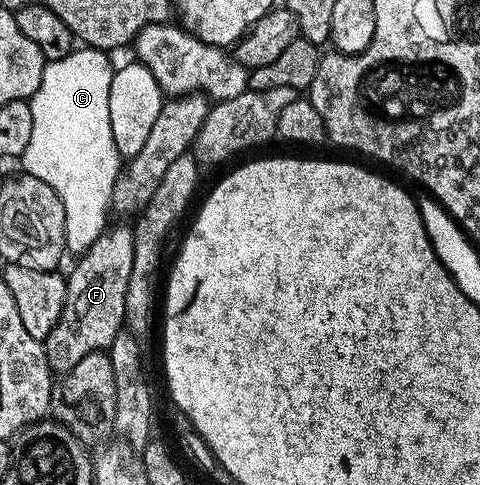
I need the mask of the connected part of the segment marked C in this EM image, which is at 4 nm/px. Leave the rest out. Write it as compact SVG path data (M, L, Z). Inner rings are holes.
M76 48L64 58L45 65L42 84L38 84L30 99L34 116L30 144L26 144L26 152L18 159L19 165L24 165L21 166L23 173L50 184L58 200L62 200L62 208L66 212L64 245L67 253L73 256L87 252L90 244L94 244L94 240L98 240L98 236L109 225L108 214L110 215L114 184L122 169L122 159L114 144L114 132L110 132L110 84L114 65L108 58L111 57L103 50Z

